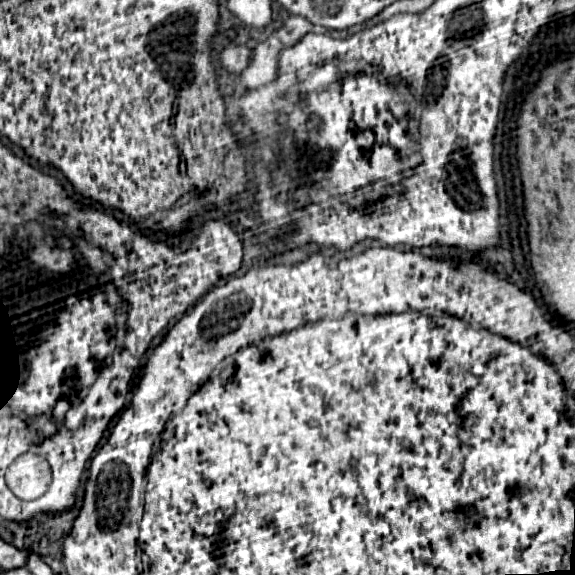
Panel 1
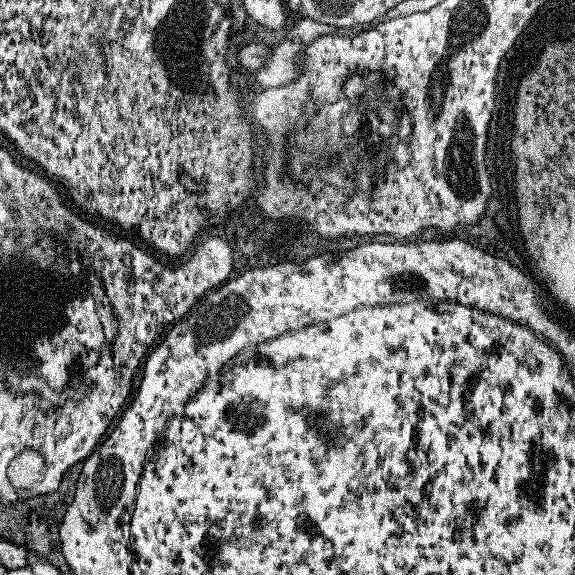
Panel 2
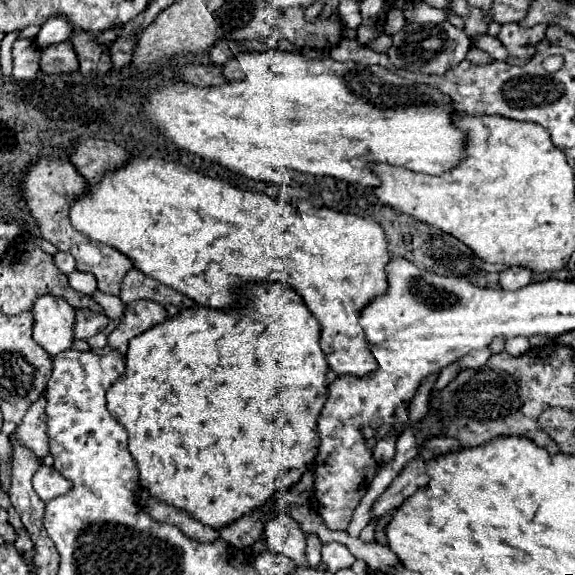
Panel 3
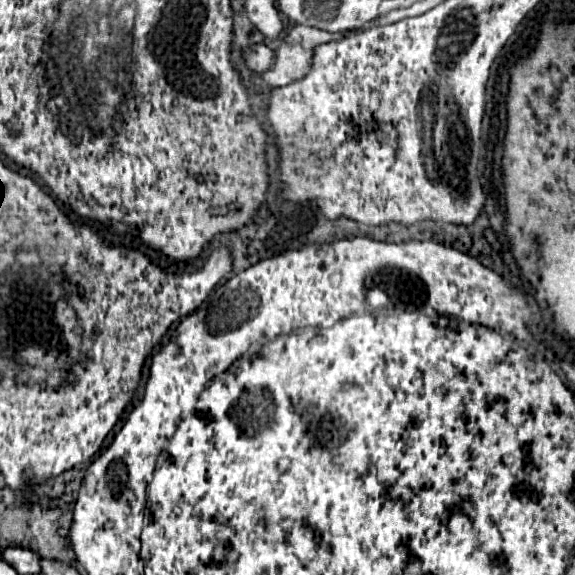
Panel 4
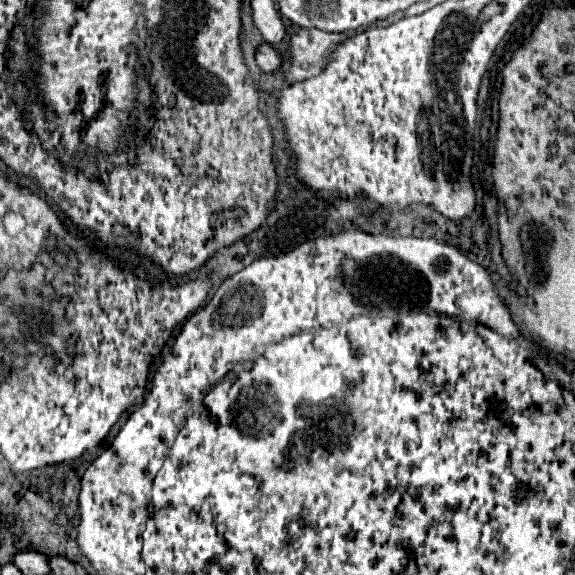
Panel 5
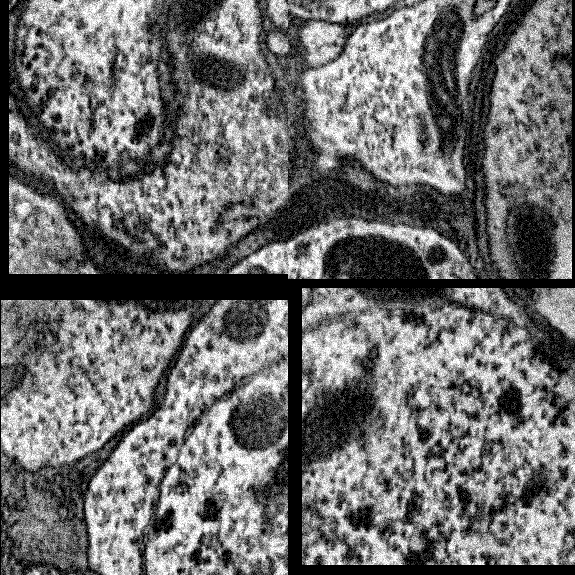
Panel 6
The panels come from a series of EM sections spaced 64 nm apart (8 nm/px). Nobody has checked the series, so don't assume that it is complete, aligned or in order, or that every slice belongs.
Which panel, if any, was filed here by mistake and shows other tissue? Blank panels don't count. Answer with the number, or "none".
3

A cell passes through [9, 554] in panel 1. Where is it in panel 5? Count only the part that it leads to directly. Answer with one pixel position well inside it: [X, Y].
[33, 564]

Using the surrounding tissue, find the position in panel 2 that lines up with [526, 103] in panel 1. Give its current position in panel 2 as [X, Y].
[528, 95]

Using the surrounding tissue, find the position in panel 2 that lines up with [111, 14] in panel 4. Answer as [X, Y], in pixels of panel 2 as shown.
[120, 9]

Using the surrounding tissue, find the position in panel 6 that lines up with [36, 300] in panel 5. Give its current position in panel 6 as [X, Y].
[37, 312]

